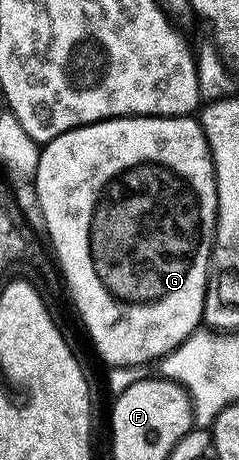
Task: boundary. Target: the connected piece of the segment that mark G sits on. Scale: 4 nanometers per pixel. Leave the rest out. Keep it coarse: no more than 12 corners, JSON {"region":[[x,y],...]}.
{"region":[[200,122],[40,148],[37,206],[113,367],[202,326],[217,177]]}

